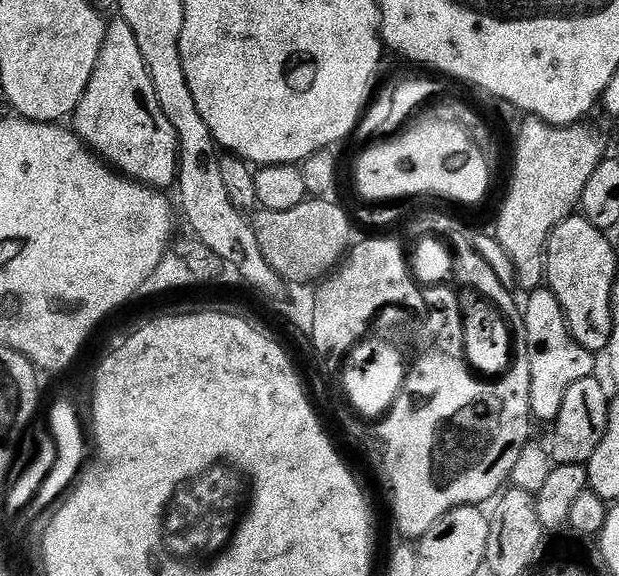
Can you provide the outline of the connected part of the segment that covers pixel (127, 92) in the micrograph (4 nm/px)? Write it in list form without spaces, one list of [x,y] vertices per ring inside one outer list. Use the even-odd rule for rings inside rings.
[[[115,19],[115,22],[112,20],[107,26],[105,43],[101,47],[93,79],[89,79],[89,87],[85,87],[85,95],[74,111],[74,121],[75,136],[96,158],[102,159],[122,176],[154,191],[167,191],[165,189],[170,185],[172,188],[176,184],[179,172],[179,137],[173,131],[173,123],[165,119],[161,103],[157,103],[157,91],[153,91],[153,79],[149,79],[141,47],[137,47],[137,39],[129,28],[129,23],[122,19]]]

